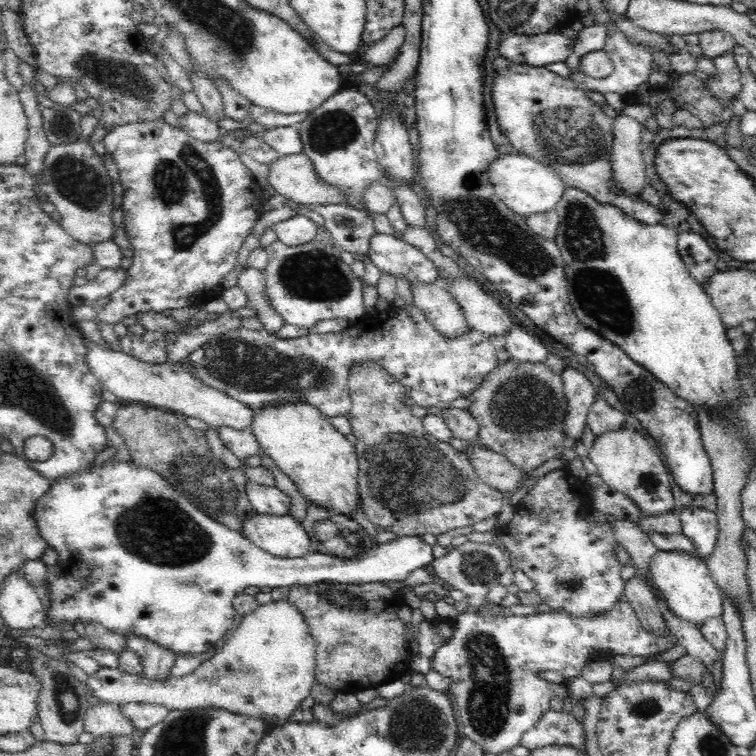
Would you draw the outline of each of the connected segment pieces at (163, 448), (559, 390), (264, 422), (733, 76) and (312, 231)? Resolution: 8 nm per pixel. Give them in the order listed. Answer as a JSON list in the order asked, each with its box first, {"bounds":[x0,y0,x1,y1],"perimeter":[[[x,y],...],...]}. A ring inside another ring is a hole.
[{"bounds":[112,402,255,532],"perimeter":[[[121,402],[112,428],[124,440],[133,464],[154,470],[178,488],[198,510],[230,530],[243,532],[244,518],[255,513],[246,496],[247,477],[241,473],[241,468],[227,468],[216,458],[203,432],[188,427],[182,414],[130,402],[122,406]]]},{"bounds":[466,357,571,473],"perimeter":[[[511,357],[506,361],[497,362],[496,368],[486,374],[486,378],[482,378],[482,384],[466,398],[470,400],[470,407],[466,410],[469,410],[480,425],[476,447],[480,444],[482,449],[503,454],[523,473],[534,471],[551,458],[562,456],[564,448],[571,446],[562,429],[568,414],[568,400],[563,391],[562,377],[543,362],[518,362]]]},{"bounds":[250,404,361,518],"perimeter":[[[283,404],[256,409],[250,431],[258,440],[261,451],[294,481],[307,503],[354,518],[356,508],[361,504],[357,454],[346,436],[330,424],[330,419],[310,404]]]},{"bounds":[707,51,742,105],"perimeter":[[[732,51],[713,59],[716,72],[707,77],[709,89],[724,100],[725,105],[742,90],[741,71]]]},{"bounds":[272,215,318,246],"perimeter":[[[296,215],[272,226],[277,239],[286,246],[300,246],[316,236],[318,226],[304,215]]]}]

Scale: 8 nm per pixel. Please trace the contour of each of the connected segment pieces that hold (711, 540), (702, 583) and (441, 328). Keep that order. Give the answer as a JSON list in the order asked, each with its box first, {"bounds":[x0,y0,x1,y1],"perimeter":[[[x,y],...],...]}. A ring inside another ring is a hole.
[{"bounds":[677,505,719,558],"perimeter":[[[698,505],[683,506],[677,513],[682,533],[695,545],[701,558],[710,557],[719,534],[717,514]]]},{"bounds":[648,551,723,628],"perimeter":[[[658,551],[649,562],[648,570],[653,590],[661,594],[670,612],[700,628],[706,619],[720,617],[723,611],[723,595],[712,578],[704,560],[682,554],[680,551]]]},{"bounds":[410,282,468,338],"perimeter":[[[430,282],[410,286],[414,304],[425,314],[426,320],[446,338],[466,334],[468,321],[460,304],[450,291]]]}]

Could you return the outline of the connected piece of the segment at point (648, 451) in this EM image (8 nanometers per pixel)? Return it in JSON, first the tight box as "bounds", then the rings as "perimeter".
{"bounds":[588,430,674,516],"perimeter":[[[623,430],[609,431],[607,434],[596,436],[592,448],[588,451],[588,458],[598,468],[598,475],[607,486],[626,494],[636,504],[644,516],[658,516],[672,513],[674,508],[673,480],[654,450],[654,444],[647,436],[638,431]]]}

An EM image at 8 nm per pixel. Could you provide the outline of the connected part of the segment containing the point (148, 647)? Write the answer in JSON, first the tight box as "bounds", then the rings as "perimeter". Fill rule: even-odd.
{"bounds":[126,634,175,681],"perimeter":[[[135,634],[126,637],[126,646],[139,655],[143,666],[140,674],[143,677],[150,681],[169,680],[170,670],[172,670],[175,661],[173,652]]]}

